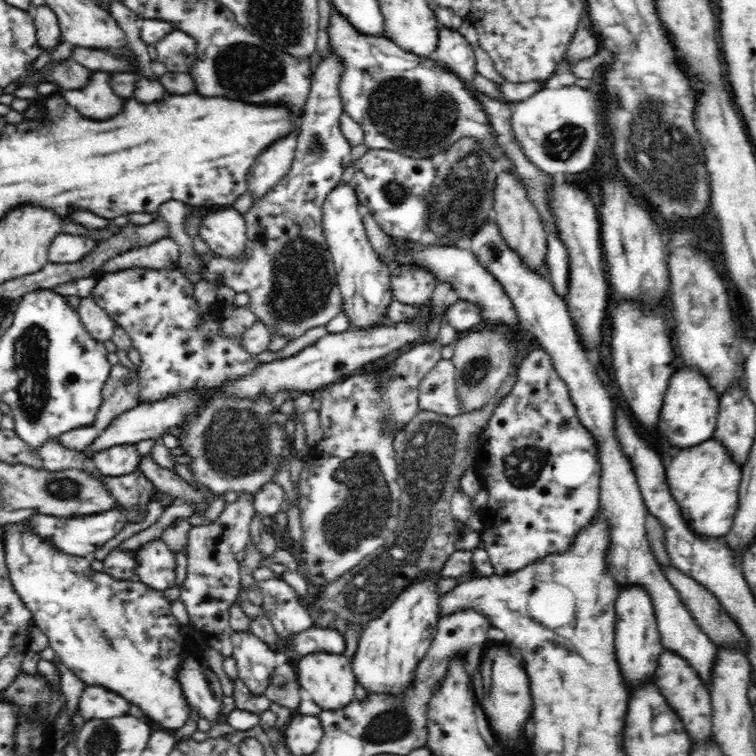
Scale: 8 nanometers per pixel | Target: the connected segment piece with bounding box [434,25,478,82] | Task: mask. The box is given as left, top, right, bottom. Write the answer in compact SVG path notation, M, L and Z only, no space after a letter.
M438 27L438 48L434 56L439 57L444 65L455 70L463 81L472 82L475 78L476 61L472 46L456 29Z

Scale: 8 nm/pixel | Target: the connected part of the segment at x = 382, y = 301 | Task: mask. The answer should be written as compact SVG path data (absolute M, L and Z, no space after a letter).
M341 181L325 196L321 204L321 226L337 272L337 281L343 300L344 313L348 315L350 328L370 328L386 322L384 315L394 299L390 275L392 265L379 259L368 240L364 228L362 206L351 183Z

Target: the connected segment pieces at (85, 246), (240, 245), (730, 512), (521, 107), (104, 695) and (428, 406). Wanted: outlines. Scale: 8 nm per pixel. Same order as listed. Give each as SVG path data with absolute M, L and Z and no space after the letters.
M60 232L49 246L47 259L58 264L78 262L96 245L97 242L91 237Z
M230 206L201 218L198 235L216 256L240 260L246 252L245 215Z
M709 437L708 440L700 441L700 444L692 445L692 448L684 447L684 450L676 454L676 458L670 460L670 464L665 462L665 469L671 494L680 506L690 529L709 537L726 536L732 529L736 512L739 511L739 487L743 478L743 467L740 467L723 441L717 437Z
M576 85L540 89L530 98L516 103L512 128L526 157L541 171L558 178L582 172L592 166L600 138L598 96L592 89Z
M85 685L78 702L78 713L84 722L92 719L111 719L128 713L129 704L123 696L103 685Z
M440 359L419 386L419 407L421 410L447 416L458 416L462 412L460 399L454 383L454 363L451 359Z

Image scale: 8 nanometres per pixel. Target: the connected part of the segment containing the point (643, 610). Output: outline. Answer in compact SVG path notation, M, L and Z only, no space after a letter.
M624 585L620 589L615 602L616 625L615 625L615 647L618 656L619 668L622 675L627 679L631 687L634 682L654 676L657 660L664 650L660 642L660 634L654 607L652 607L651 593L643 585Z

